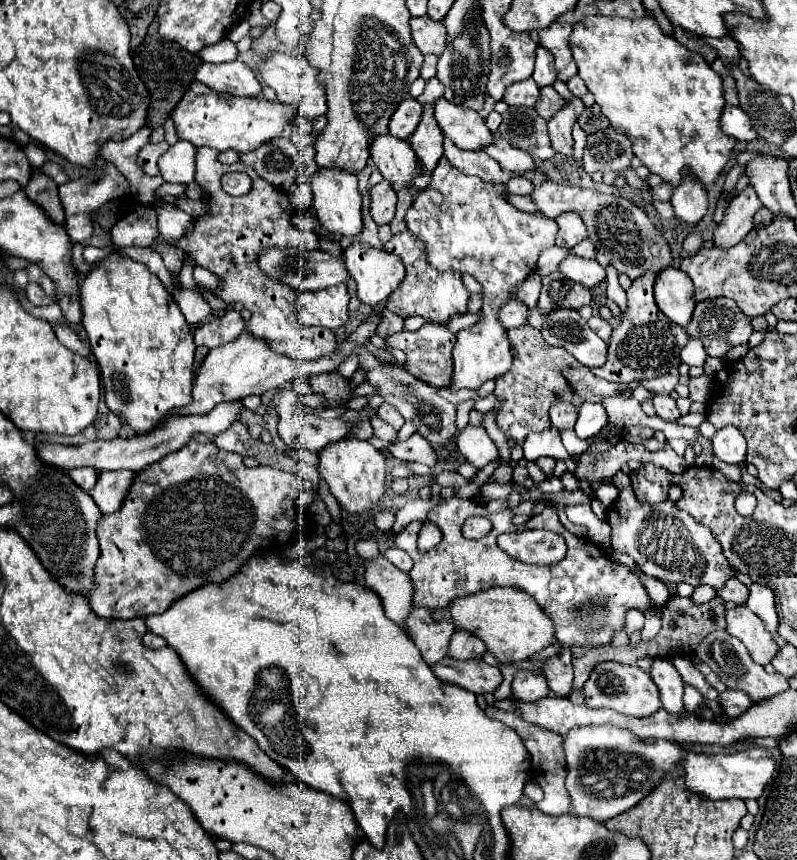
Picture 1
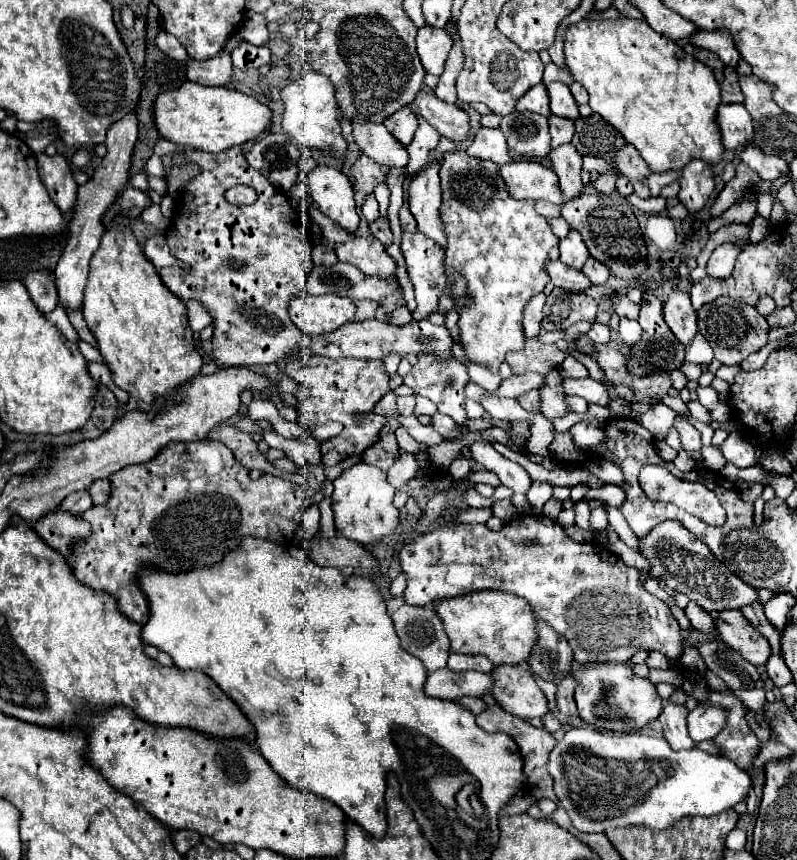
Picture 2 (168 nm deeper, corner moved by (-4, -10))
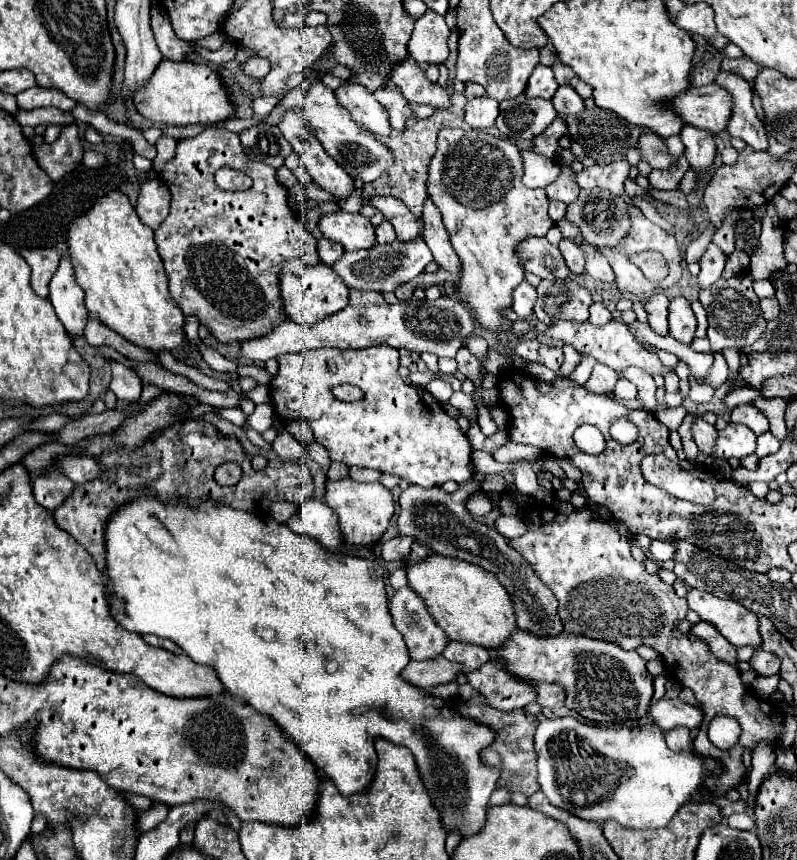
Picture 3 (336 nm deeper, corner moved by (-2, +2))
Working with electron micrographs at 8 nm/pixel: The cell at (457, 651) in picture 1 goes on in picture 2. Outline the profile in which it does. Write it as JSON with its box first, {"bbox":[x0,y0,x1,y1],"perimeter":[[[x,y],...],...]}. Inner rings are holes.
{"bbox":[449,654,495,672],"perimeter":[[[449,654],[449,664],[451,670],[455,672],[465,672],[465,670],[479,670],[479,672],[491,672],[495,666],[491,664],[491,660],[487,660],[485,656],[469,656],[469,654]]]}

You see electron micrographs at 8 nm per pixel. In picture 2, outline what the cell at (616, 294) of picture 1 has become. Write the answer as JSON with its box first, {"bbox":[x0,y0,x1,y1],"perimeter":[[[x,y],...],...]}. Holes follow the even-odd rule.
{"bbox":[619,318,641,346],"perimeter":[[[621,318],[621,324],[619,324],[619,336],[625,344],[633,346],[641,340],[641,326],[637,320],[627,320],[627,318]]]}

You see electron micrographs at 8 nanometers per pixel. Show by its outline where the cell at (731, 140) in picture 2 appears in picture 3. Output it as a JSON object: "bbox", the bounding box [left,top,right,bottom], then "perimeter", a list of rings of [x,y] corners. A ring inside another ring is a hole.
{"bbox":[675,84,733,136],"perimeter":[[[719,84],[705,88],[689,88],[675,100],[677,114],[695,128],[713,132],[713,136],[727,130],[733,114],[733,96]]]}

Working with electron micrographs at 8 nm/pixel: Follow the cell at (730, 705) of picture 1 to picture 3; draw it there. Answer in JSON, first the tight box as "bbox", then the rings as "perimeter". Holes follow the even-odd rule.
{"bbox":[649,698,703,730],"perimeter":[[[679,698],[675,700],[657,700],[651,704],[649,714],[663,730],[671,730],[675,726],[697,728],[703,720],[703,712],[697,706],[685,704]]]}

